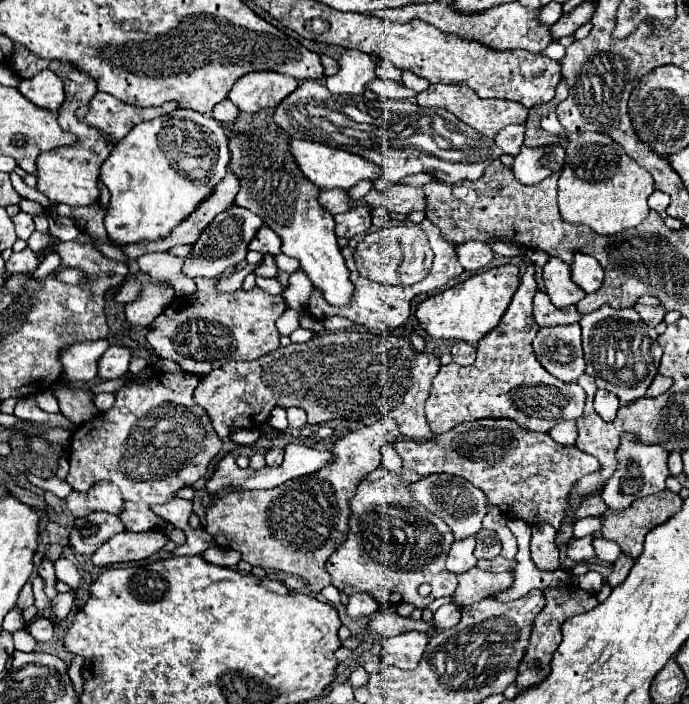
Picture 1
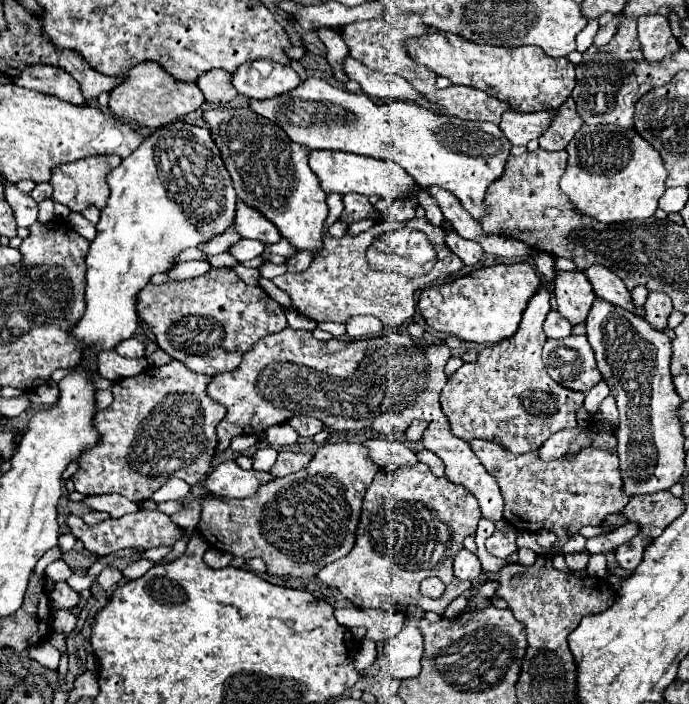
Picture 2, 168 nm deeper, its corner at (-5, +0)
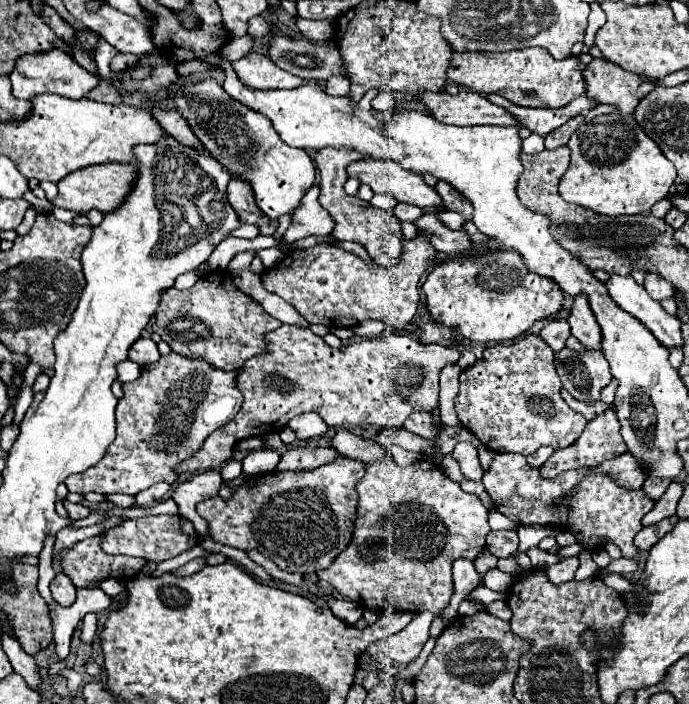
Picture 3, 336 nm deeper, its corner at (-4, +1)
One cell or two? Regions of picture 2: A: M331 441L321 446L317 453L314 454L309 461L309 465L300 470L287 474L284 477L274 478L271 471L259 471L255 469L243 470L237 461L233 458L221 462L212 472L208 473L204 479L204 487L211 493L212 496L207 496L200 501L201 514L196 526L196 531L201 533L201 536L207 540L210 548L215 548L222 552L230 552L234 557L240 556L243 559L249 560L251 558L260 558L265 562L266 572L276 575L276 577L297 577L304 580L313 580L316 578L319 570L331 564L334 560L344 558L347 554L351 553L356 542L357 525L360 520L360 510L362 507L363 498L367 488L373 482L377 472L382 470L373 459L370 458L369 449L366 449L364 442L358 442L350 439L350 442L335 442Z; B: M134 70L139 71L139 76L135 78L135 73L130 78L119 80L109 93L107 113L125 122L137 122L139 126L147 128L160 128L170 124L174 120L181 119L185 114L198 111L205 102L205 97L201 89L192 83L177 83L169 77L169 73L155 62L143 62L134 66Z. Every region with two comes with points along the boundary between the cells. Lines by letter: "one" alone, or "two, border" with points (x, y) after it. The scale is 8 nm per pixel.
A: two, border (274, 479), (262, 484), (253, 495), (248, 497), (235, 498), (218, 494), (212, 495)
B: one

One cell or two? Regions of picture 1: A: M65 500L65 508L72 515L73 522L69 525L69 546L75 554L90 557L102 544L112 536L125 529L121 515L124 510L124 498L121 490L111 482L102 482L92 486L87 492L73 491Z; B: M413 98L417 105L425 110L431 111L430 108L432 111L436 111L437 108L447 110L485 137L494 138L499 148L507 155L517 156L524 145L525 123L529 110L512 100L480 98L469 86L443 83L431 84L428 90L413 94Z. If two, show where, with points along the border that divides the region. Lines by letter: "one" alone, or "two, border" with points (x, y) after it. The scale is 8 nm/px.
A: two, border (120, 515), (99, 510), (82, 517), (75, 516), (73, 518)
B: two, border (524, 123), (508, 124), (494, 137)

